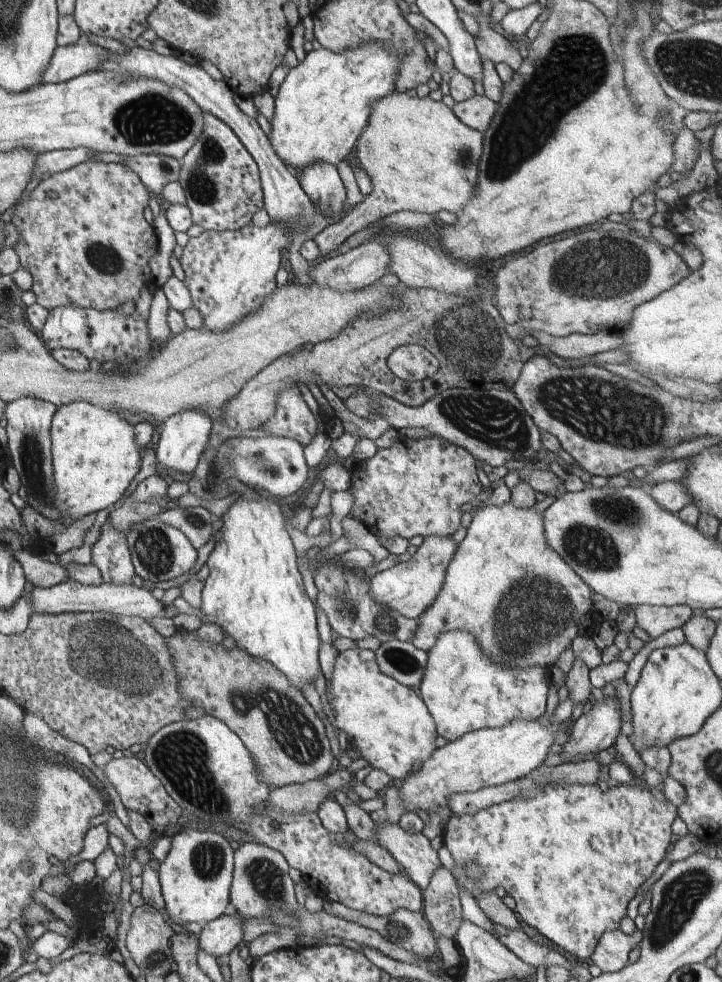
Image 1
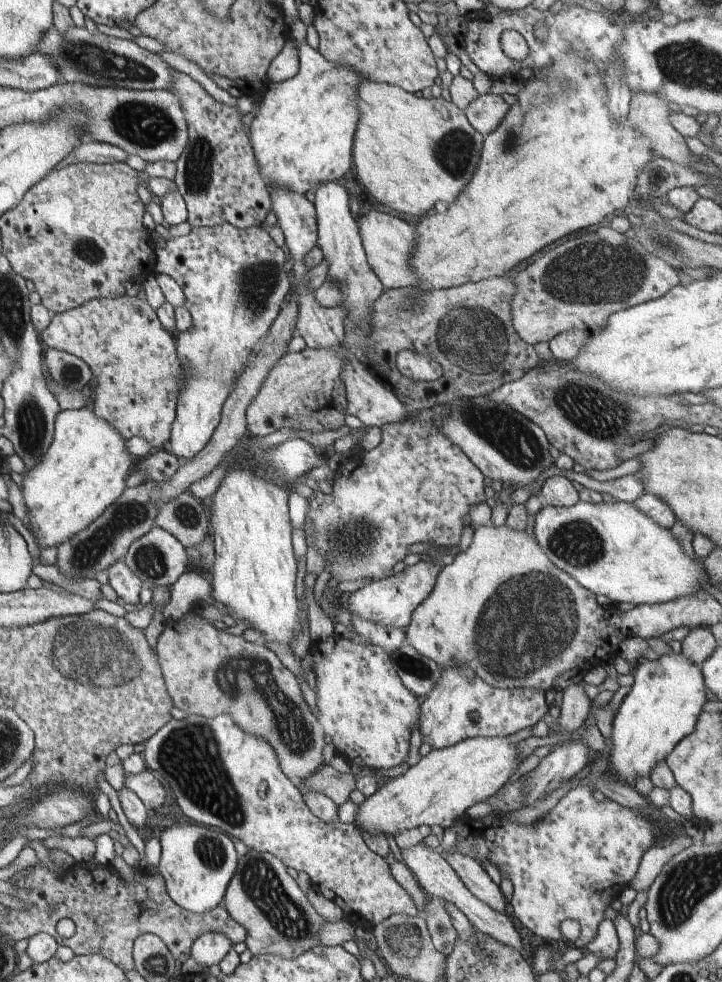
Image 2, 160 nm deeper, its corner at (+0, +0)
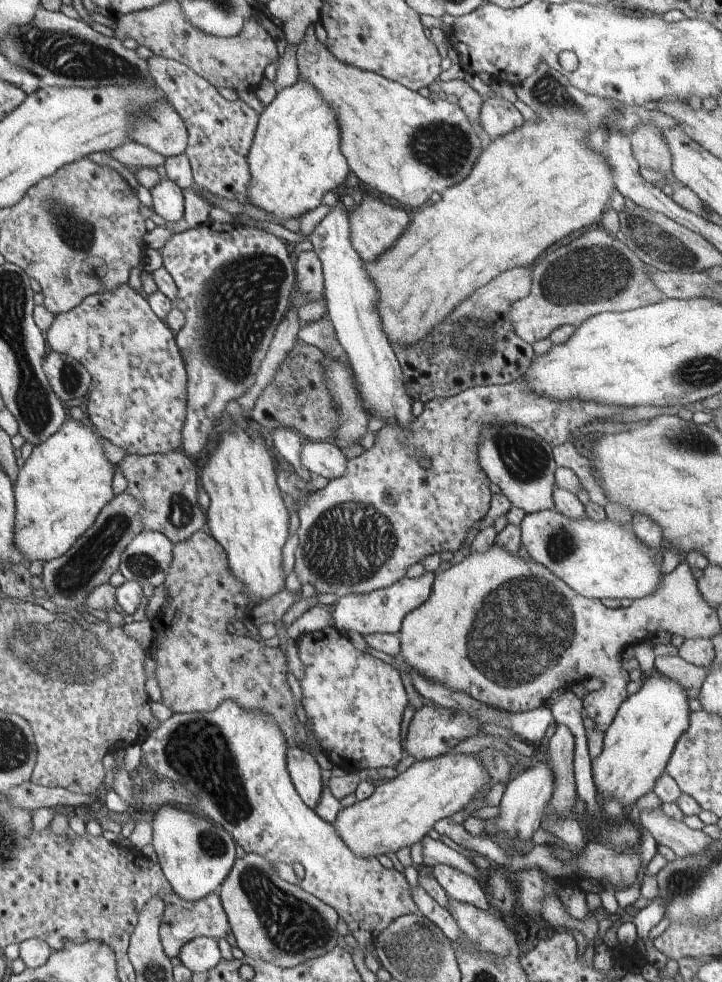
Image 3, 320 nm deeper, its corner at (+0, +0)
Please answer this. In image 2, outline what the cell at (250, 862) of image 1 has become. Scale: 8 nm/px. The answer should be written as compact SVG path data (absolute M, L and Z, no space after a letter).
M249 849L246 855L239 857L238 866L225 890L222 902L231 917L244 926L247 932L245 943L253 955L278 955L290 960L320 945L320 930L327 921L316 912L296 880L290 877L286 867L282 860L273 854Z

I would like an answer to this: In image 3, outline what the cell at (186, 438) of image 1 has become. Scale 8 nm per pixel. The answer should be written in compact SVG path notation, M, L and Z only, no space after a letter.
M213 219L208 223L201 224L199 227L191 228L179 234L172 233L160 251L163 258L163 267L173 276L177 288L177 295L173 300L173 304L185 314L184 326L178 330L177 334L178 348L186 363L189 376L189 418L183 428L183 446L181 450L196 456L196 458L202 458L214 438L212 431L214 421L220 418L222 411L230 400L238 400L254 384L256 371L260 368L263 358L267 355L269 346L277 331L277 326L282 322L289 310L288 302L290 302L290 296L293 295L292 286L294 286L294 278L296 278L295 266L292 265L292 258L288 254L284 242L274 234L256 229L254 226L244 226L238 222L218 223Z

